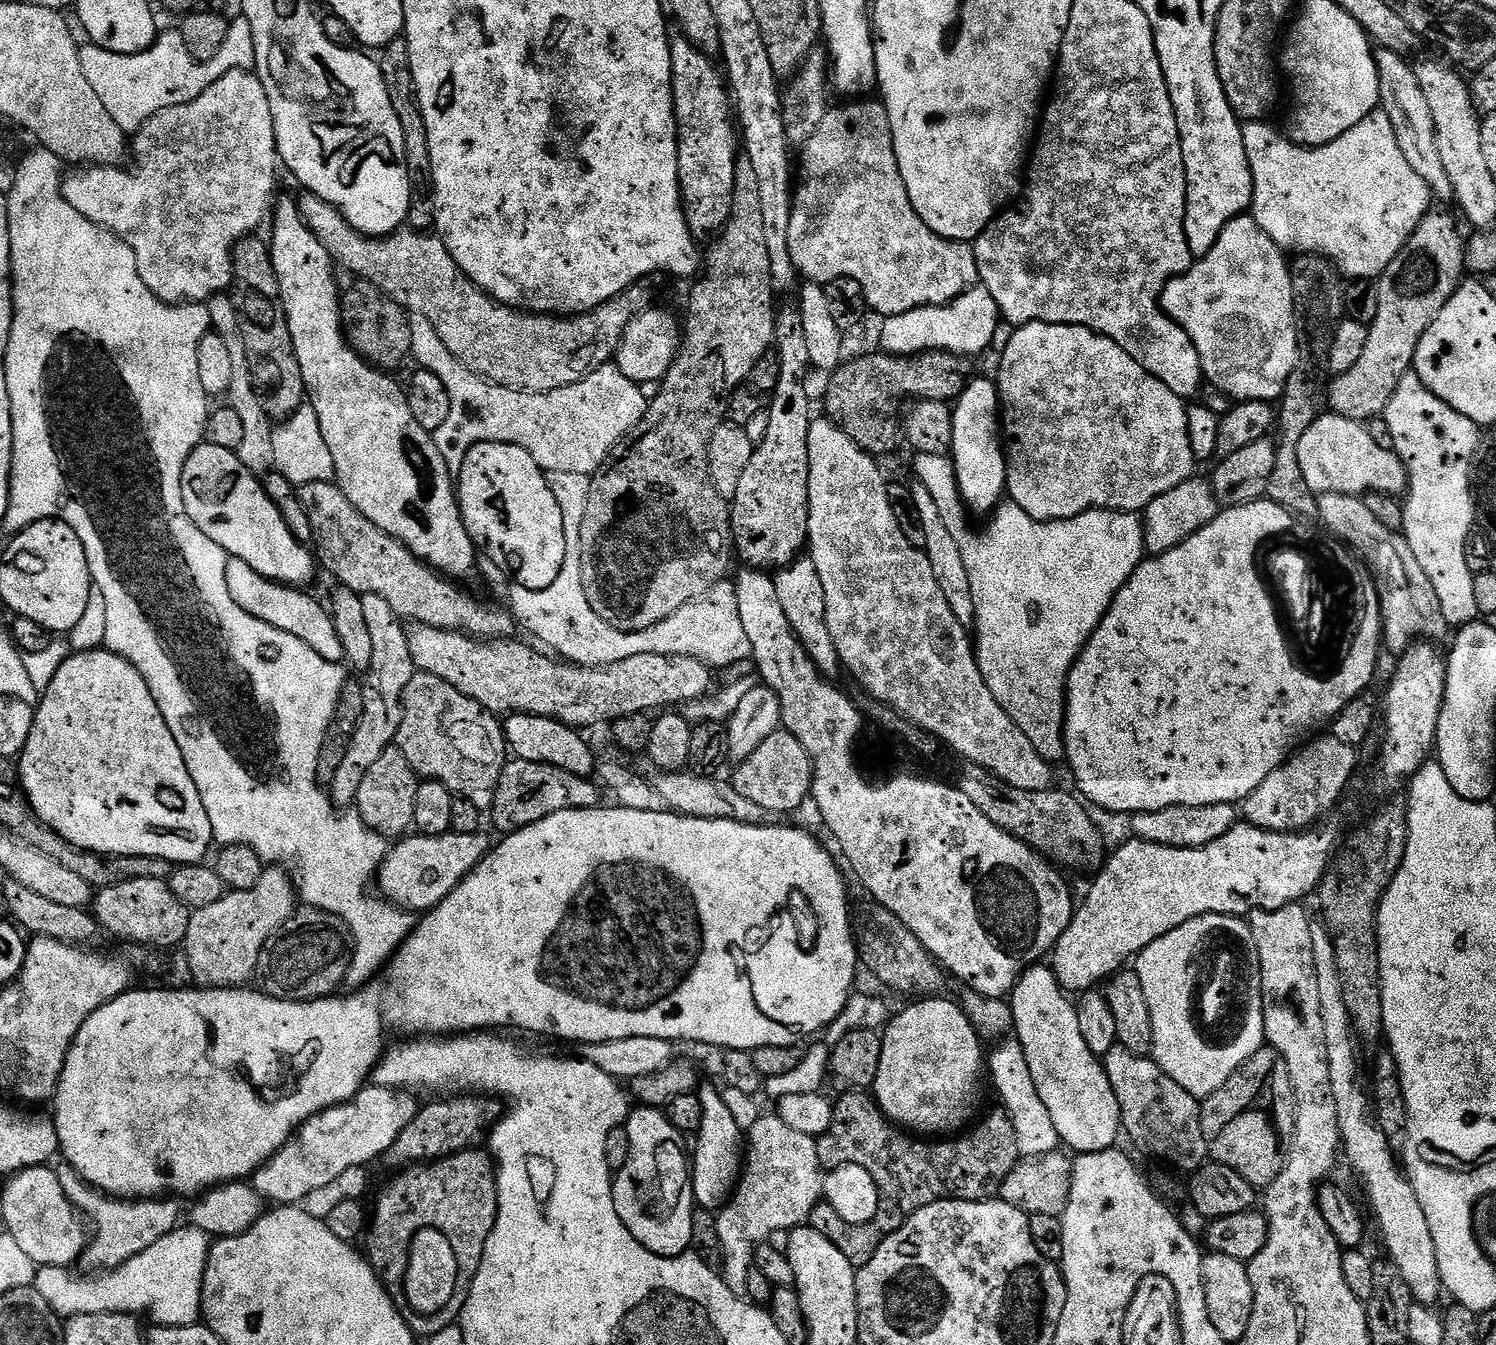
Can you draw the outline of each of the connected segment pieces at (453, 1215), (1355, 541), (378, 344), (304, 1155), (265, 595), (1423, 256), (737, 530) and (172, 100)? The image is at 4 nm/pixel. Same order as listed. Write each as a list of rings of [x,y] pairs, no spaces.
[[[469,1150],[441,1160],[420,1162],[409,1166],[396,1176],[380,1192],[376,1209],[370,1212],[370,1227],[366,1232],[366,1252],[397,1252],[408,1257],[408,1236],[420,1228],[420,1224],[436,1224],[436,1228],[456,1228],[460,1236],[456,1240],[468,1240],[480,1232],[480,1248],[486,1250],[486,1238],[494,1230],[498,1214],[498,1190],[496,1166],[487,1151]]]
[[[1326,492],[1317,499],[1317,504],[1319,523],[1324,523],[1323,527],[1335,539],[1359,554],[1375,579],[1376,593],[1380,595],[1380,618],[1384,625],[1383,647],[1400,654],[1421,638],[1428,642],[1440,642],[1450,632],[1450,626],[1446,618],[1442,618],[1438,594],[1434,594],[1430,578],[1426,578],[1418,558],[1414,558],[1414,550],[1410,550],[1408,539],[1400,532],[1382,526],[1359,496]]]
[[[363,282],[353,283],[349,292],[340,298],[340,318],[344,337],[359,356],[381,370],[393,370],[412,354],[409,313],[394,298],[387,296],[378,286]]]
[[[373,1083],[353,1100],[314,1114],[255,1172],[250,1180],[252,1187],[273,1205],[296,1206],[346,1170],[372,1166],[398,1142],[398,1134],[402,1134],[416,1116],[418,1103],[412,1096],[415,1095]]]
[[[229,559],[226,566],[226,587],[230,589],[230,598],[246,610],[254,618],[274,626],[274,630],[282,630],[286,634],[294,634],[298,642],[306,642],[314,654],[326,658],[326,662],[340,664],[344,660],[342,650],[342,638],[334,630],[332,616],[323,603],[319,604],[308,590],[301,590],[296,586],[280,584],[276,580],[267,580],[262,574],[258,574],[246,562]]]
[[[1429,211],[1422,218],[1420,225],[1408,240],[1407,246],[1396,255],[1394,262],[1378,277],[1378,318],[1368,325],[1366,347],[1360,361],[1350,370],[1339,373],[1329,383],[1327,407],[1342,418],[1367,422],[1383,417],[1386,406],[1402,378],[1416,362],[1418,342],[1422,342],[1422,334],[1430,330],[1430,322],[1442,314],[1442,306],[1450,302],[1466,276],[1466,240],[1460,237],[1460,228],[1456,220],[1448,212]]]
[[[781,307],[777,311],[774,355],[780,364],[780,373],[778,386],[766,409],[770,427],[766,438],[755,445],[750,466],[746,466],[742,482],[738,482],[738,490],[730,502],[735,551],[739,559],[741,556],[748,563],[745,565],[756,570],[787,568],[805,551],[808,543],[808,435],[814,413],[808,401],[808,372],[812,363],[799,307]]]
[[[243,18],[233,19],[229,23],[222,50],[218,50],[218,54],[209,60],[195,60],[190,50],[186,50],[186,42],[180,31],[172,30],[161,31],[156,41],[138,54],[114,54],[94,43],[85,43],[80,50],[80,61],[82,70],[90,78],[90,86],[94,86],[98,98],[102,98],[102,106],[110,110],[126,134],[135,134],[144,123],[154,118],[154,114],[162,110],[180,108],[194,102],[194,98],[214,86],[218,78],[237,70],[252,70],[256,67],[254,34],[250,30],[250,22]]]

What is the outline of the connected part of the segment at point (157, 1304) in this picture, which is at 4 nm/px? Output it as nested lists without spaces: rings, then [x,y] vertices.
[[[178,1226],[166,1238],[158,1238],[150,1250],[142,1250],[122,1266],[105,1271],[97,1280],[88,1276],[68,1276],[68,1268],[40,1266],[36,1269],[34,1287],[61,1318],[99,1312],[149,1312],[156,1324],[186,1326],[201,1319],[204,1303],[204,1275],[208,1265],[208,1252],[212,1249],[213,1237],[200,1228]]]

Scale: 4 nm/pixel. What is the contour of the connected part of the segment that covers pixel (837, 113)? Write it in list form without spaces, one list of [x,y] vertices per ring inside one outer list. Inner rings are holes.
[[[864,98],[859,102],[844,102],[841,108],[829,107],[828,112],[822,118],[822,126],[814,130],[814,138],[803,145],[804,152],[804,181],[799,181],[794,192],[794,203],[792,205],[792,217],[790,218],[790,230],[788,231],[788,249],[790,258],[794,262],[797,273],[805,281],[814,284],[829,284],[838,278],[854,278],[862,286],[862,290],[868,299],[869,309],[873,313],[877,312],[880,318],[906,314],[915,308],[925,308],[926,306],[938,306],[939,304],[949,304],[956,300],[963,292],[968,292],[977,287],[980,275],[978,274],[978,262],[972,253],[972,244],[958,240],[944,240],[914,210],[910,202],[910,194],[906,190],[906,182],[902,182],[902,174],[898,170],[898,158],[894,154],[894,138],[892,137],[892,127],[888,121],[888,111],[884,109],[883,103],[879,99]]]

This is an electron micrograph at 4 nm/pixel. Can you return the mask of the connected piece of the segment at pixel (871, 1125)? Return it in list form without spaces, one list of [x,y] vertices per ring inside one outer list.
[[[848,1090],[843,1095],[840,1101],[835,1101],[830,1130],[826,1130],[826,1134],[816,1140],[818,1158],[821,1165],[828,1170],[840,1168],[844,1164],[857,1164],[866,1169],[878,1186],[880,1205],[870,1222],[821,1223],[819,1230],[826,1238],[830,1238],[830,1242],[834,1242],[834,1246],[838,1246],[838,1250],[842,1250],[842,1254],[846,1254],[846,1258],[857,1270],[866,1266],[866,1262],[874,1258],[884,1239],[898,1231],[918,1210],[939,1200],[990,1200],[999,1197],[1002,1182],[1006,1182],[1010,1170],[1014,1170],[1014,1166],[1022,1159],[1018,1150],[1018,1134],[1014,1134],[1014,1122],[1010,1122],[1008,1113],[1003,1110],[990,1113],[984,1121],[981,1119],[975,1125],[977,1128],[973,1132],[965,1131],[955,1138],[917,1138],[893,1124],[867,1091]]]

